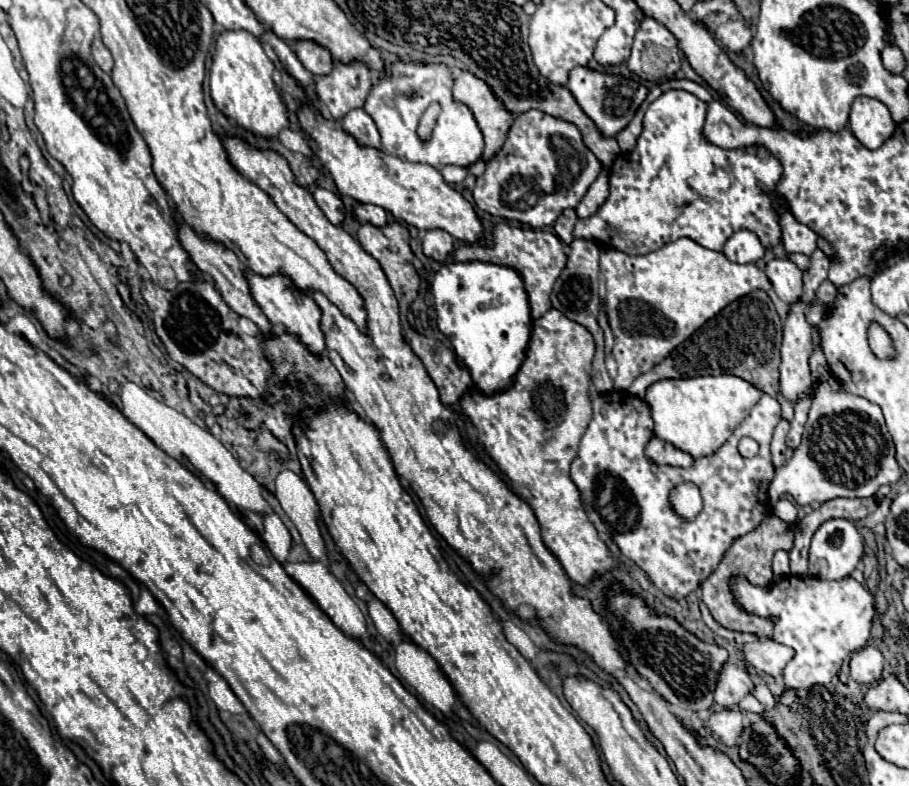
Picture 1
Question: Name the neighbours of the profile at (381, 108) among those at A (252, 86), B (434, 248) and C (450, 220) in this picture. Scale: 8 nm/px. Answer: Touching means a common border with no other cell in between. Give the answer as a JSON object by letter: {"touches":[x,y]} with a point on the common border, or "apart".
{"A":"apart","B":"apart","C":{"touches":[410,161]}}

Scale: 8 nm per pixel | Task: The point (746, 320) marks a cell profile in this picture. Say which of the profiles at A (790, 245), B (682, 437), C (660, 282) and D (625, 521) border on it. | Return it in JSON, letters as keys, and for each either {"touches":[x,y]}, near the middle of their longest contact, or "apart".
{"A":"apart","B":{"touches":[737,376]},"C":{"touches":[722,309]},"D":{"touches":[769,395]}}

